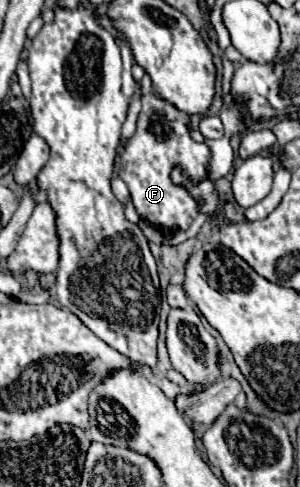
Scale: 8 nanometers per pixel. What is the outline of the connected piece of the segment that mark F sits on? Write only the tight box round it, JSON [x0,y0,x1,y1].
[120,92,210,232]

